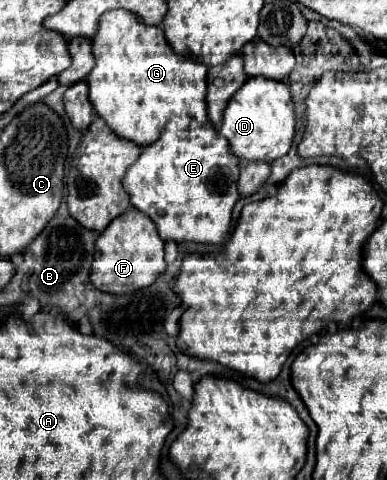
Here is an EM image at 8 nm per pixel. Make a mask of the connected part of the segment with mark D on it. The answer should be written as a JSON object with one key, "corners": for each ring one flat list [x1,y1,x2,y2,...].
{"corners":[[250,77,228,101,220,135,228,141,236,157,248,161,266,161,284,157,292,147,294,137,294,103,290,87,284,81,272,81,262,77]]}

